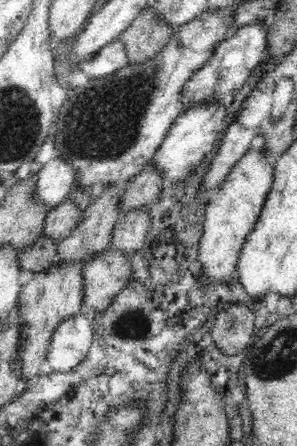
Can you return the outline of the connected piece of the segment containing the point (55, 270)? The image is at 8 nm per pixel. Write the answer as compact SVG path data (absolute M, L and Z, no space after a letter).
M57 260L49 268L38 271L33 275L33 279L21 289L19 302L20 320L24 322L22 334L24 347L17 352L21 352L21 360L23 360L23 372L20 378L28 383L27 387L40 375L38 368L50 345L55 327L61 323L63 318L80 314L80 309L84 304L84 263Z

